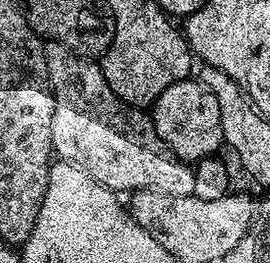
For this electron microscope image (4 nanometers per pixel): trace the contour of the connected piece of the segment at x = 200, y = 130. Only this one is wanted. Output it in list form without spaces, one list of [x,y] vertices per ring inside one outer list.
[[[188,78],[170,84],[153,105],[155,129],[160,138],[175,152],[179,160],[198,162],[214,157],[224,143],[221,110],[217,98],[198,79]]]

